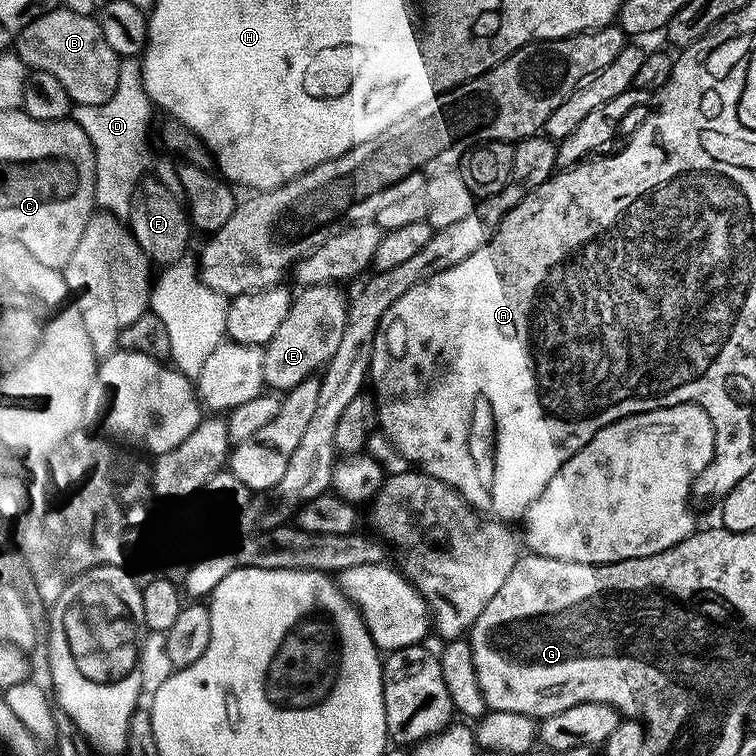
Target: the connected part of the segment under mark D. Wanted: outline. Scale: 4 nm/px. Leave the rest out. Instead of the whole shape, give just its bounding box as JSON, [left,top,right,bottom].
[72,57,154,218]

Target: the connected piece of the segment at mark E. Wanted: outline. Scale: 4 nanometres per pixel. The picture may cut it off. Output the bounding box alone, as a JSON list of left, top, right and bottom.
[262,284,349,394]

